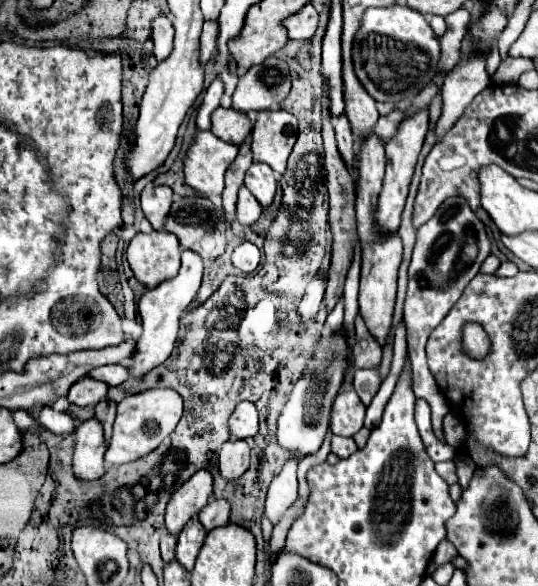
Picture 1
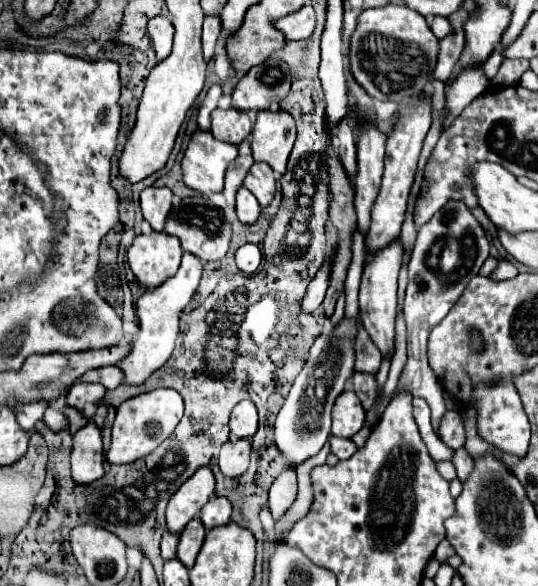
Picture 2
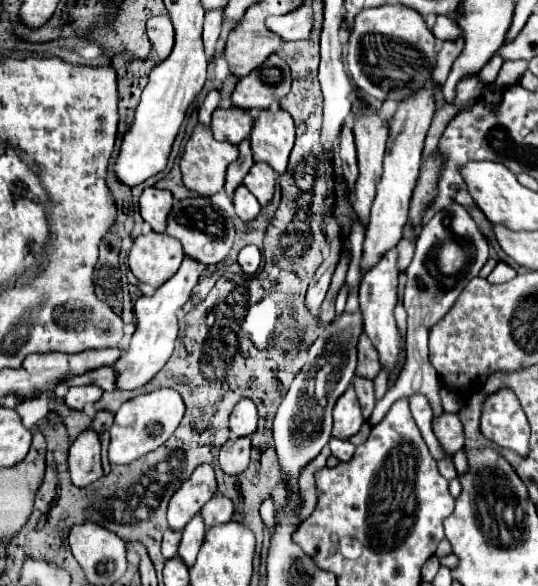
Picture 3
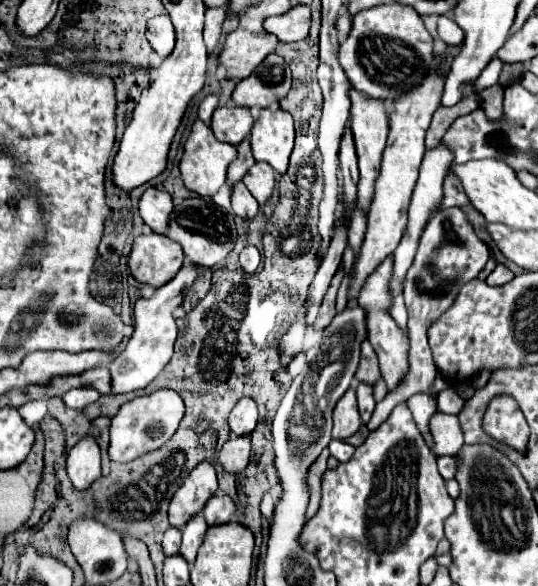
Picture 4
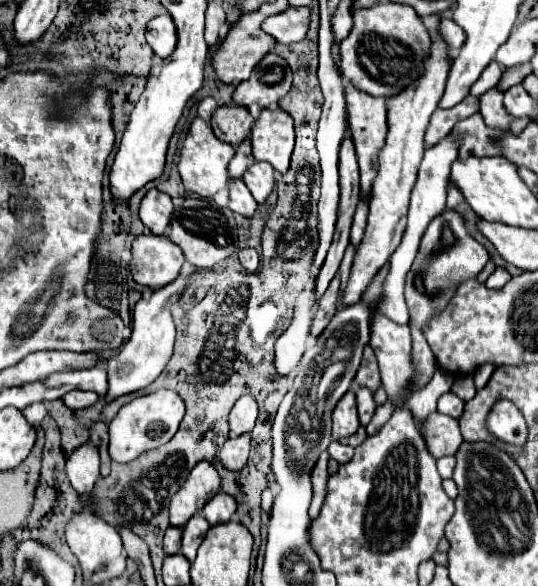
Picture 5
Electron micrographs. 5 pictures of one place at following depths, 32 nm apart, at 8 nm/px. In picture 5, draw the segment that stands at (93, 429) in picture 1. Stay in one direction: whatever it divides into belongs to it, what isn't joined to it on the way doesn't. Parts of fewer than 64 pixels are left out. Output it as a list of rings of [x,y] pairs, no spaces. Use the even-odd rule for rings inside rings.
[[[88,440],[78,446],[66,462],[66,474],[74,490],[86,500],[94,482],[100,478],[100,454],[98,448]]]

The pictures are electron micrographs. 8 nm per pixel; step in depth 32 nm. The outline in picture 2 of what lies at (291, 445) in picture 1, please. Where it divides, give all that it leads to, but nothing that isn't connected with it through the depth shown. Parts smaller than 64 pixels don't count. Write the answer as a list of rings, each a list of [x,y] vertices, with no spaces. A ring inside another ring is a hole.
[[[356,318],[342,320],[330,334],[318,336],[314,346],[310,348],[306,368],[296,378],[276,418],[276,446],[282,450],[288,464],[300,464],[306,458],[318,454],[318,450],[330,436],[330,410],[336,396],[344,390],[346,380],[354,372],[354,338]]]

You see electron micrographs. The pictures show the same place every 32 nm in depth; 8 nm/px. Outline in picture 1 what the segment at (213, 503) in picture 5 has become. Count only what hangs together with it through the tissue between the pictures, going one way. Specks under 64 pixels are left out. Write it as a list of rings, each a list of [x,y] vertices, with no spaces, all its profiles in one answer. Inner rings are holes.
[[[212,498],[198,514],[198,520],[200,524],[204,526],[206,532],[218,528],[218,526],[224,526],[228,524],[228,514],[230,514],[230,506],[226,500],[216,500]]]

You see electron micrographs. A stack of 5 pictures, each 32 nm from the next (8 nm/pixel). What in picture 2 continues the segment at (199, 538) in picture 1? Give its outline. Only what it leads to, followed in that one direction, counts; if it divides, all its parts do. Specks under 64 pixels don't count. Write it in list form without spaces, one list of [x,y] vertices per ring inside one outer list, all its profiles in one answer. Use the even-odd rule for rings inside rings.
[[[192,518],[186,524],[186,528],[180,532],[180,542],[178,542],[176,556],[186,568],[194,566],[196,556],[200,552],[200,546],[204,542],[204,534],[206,534],[206,530],[204,530],[204,526],[200,524],[198,518]]]

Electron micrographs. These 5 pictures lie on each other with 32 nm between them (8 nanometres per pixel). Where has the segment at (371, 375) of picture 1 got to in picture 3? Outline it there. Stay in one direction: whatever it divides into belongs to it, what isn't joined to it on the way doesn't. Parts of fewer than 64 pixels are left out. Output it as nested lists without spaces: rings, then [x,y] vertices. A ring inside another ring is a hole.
[[[354,376],[354,390],[356,390],[356,396],[360,400],[364,418],[368,420],[370,414],[372,414],[372,410],[374,410],[374,404],[376,404],[376,398],[374,398],[374,380],[362,378],[362,376]]]

